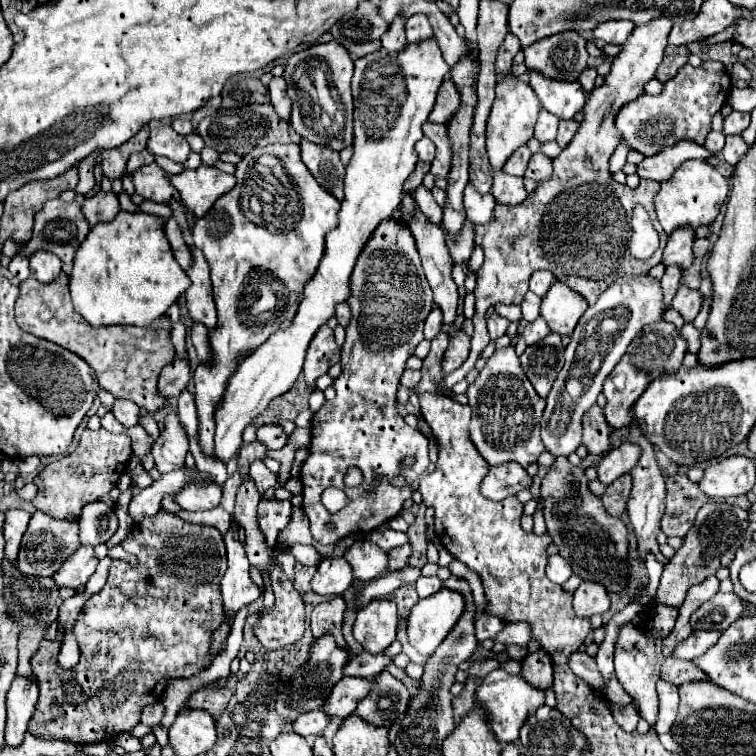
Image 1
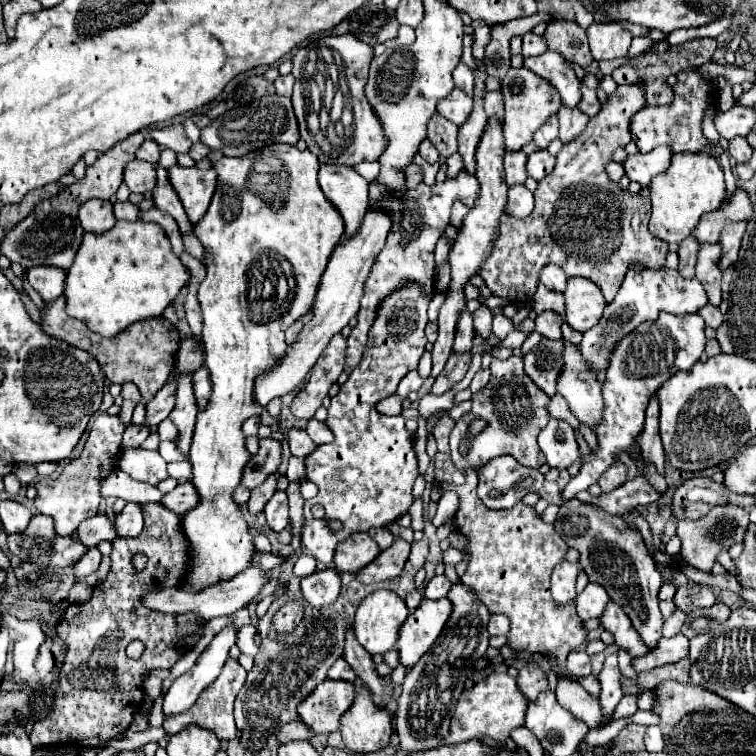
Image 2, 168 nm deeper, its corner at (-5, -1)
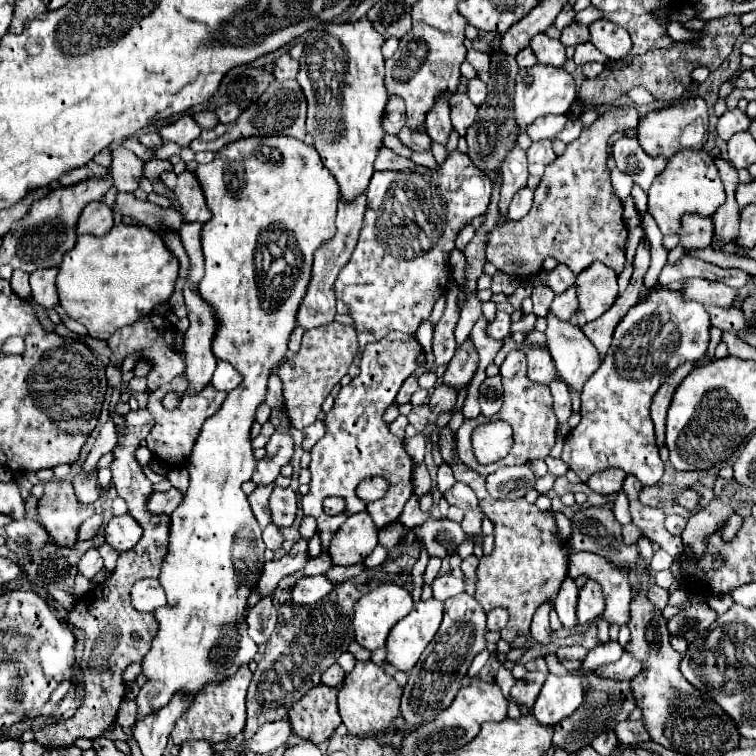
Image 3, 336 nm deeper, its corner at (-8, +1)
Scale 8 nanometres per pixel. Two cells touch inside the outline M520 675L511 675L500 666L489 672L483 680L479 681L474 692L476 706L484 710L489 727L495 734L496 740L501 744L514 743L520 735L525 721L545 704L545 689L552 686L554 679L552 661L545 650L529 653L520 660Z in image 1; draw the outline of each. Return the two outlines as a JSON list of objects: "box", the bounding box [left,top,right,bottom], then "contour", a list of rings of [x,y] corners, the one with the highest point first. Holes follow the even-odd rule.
[{"box":[520,650,554,691],"contour":[[[545,650],[529,653],[520,660],[521,673],[520,678],[526,680],[530,686],[535,689],[545,691],[552,686],[554,679],[552,661]]]},{"box":[474,666,545,744],"contour":[[[500,666],[489,672],[483,680],[479,681],[474,692],[476,706],[484,710],[484,715],[489,722],[489,727],[495,734],[496,740],[501,744],[514,743],[520,735],[525,721],[545,704],[545,691],[535,689],[520,675],[511,675]]]}]

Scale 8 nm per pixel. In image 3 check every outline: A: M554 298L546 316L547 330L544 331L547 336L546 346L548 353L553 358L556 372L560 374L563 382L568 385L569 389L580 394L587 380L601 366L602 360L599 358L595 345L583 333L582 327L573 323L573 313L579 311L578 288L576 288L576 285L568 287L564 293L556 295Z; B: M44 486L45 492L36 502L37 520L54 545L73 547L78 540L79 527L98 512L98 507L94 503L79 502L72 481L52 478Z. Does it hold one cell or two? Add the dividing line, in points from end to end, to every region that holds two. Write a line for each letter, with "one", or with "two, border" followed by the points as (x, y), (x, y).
A: two, border (549, 310), (563, 320), (569, 319), (572, 321)
B: one

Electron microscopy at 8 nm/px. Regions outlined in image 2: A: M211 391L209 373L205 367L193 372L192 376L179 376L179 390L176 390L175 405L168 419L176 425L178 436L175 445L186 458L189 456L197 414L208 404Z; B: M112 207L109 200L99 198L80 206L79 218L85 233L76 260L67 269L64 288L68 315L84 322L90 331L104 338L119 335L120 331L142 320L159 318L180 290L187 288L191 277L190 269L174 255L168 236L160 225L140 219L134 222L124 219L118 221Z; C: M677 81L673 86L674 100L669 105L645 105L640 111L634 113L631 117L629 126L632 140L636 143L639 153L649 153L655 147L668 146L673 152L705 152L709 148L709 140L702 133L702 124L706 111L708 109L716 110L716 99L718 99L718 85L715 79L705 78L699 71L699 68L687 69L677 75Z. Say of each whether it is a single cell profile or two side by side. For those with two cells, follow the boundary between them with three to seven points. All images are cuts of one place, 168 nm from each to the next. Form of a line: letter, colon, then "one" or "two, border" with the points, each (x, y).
A: two, border (191, 376), (192, 396), (199, 410)
B: two, border (116, 219), (113, 225), (105, 232), (85, 232)
C: one

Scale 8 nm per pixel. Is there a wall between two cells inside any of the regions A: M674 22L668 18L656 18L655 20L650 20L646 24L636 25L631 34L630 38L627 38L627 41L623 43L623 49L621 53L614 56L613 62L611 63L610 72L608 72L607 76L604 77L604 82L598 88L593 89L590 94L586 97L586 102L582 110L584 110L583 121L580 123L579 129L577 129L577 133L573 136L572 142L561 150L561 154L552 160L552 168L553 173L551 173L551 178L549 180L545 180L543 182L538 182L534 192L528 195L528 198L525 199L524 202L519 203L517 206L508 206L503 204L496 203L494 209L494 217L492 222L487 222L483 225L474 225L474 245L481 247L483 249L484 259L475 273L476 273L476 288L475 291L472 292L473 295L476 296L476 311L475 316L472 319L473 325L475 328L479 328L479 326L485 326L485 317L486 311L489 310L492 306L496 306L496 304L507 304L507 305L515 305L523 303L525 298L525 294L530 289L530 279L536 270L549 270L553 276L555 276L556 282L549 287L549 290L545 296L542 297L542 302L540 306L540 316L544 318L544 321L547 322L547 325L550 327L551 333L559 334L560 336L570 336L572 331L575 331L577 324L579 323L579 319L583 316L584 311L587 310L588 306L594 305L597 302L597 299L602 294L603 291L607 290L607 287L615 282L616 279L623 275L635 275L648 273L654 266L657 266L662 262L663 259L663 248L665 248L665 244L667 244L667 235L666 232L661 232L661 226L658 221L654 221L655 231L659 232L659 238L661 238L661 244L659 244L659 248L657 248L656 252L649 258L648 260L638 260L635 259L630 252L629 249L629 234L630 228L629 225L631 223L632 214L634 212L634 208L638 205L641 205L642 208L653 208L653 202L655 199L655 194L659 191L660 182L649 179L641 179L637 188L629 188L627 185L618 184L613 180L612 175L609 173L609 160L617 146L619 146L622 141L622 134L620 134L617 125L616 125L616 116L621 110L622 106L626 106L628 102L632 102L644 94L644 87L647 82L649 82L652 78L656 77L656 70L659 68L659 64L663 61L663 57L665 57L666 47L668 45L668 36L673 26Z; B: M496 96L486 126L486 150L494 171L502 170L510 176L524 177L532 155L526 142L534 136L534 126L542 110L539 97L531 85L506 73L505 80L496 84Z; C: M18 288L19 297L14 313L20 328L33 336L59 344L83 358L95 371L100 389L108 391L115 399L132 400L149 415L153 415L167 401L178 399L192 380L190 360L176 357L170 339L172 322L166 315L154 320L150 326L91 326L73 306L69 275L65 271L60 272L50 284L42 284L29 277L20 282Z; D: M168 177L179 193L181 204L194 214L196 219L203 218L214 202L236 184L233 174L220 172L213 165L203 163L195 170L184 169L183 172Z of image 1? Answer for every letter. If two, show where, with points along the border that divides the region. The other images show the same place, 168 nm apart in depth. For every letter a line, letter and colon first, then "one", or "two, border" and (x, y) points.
A: two, border (556, 281), (561, 281), (571, 287), (590, 304)
B: two, border (525, 145), (521, 145), (504, 162), (502, 169)
C: two, border (176, 357), (160, 371), (157, 378), (158, 393), (166, 401)
D: one

